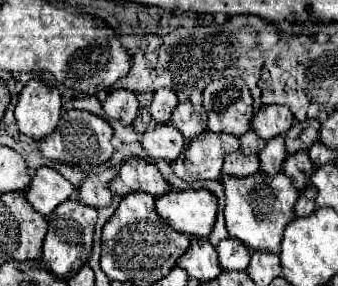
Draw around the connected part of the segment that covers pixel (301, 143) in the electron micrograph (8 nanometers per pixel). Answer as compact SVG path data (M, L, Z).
M317 119L295 121L293 127L283 135L287 153L293 155L297 151L307 151L319 139L319 127L321 127L321 123Z

